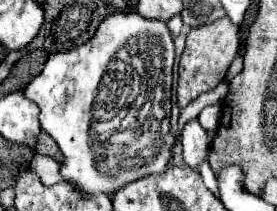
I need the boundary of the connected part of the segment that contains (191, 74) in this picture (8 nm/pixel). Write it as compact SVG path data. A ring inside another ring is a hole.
M222 17L220 21L196 27L188 33L186 39L186 49L180 59L180 69L178 69L178 107L186 107L192 103L200 93L214 89L226 75L228 65L232 63L234 55L238 53L238 27L228 19Z

